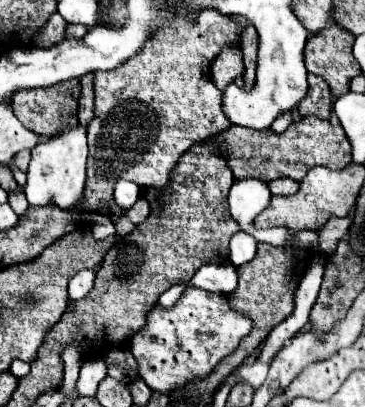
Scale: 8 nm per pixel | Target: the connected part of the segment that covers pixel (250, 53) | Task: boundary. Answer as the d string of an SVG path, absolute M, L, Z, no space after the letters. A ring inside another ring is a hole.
M248 25L244 31L244 35L240 37L240 49L244 53L244 83L246 87L244 89L252 89L254 85L254 73L256 73L256 49L258 49L258 33L252 25Z

